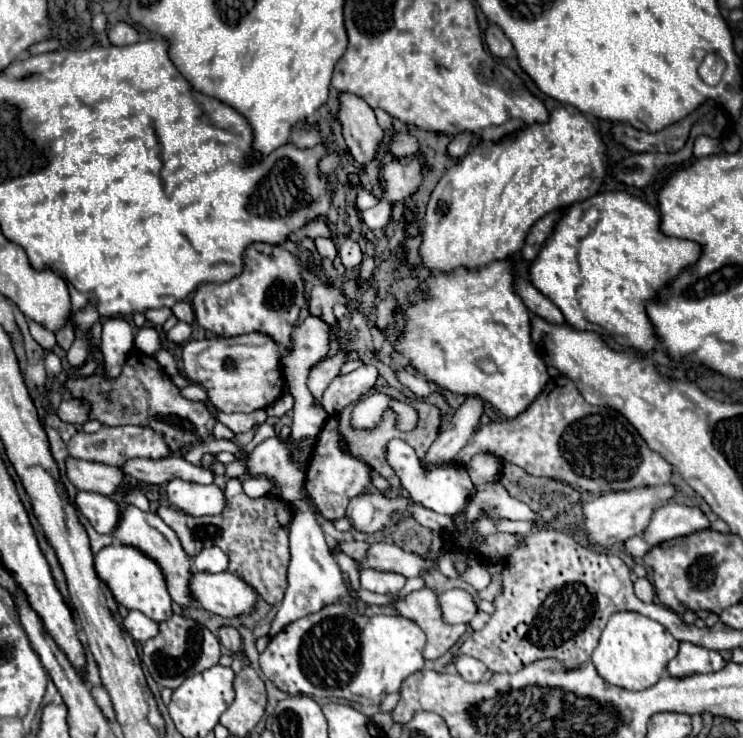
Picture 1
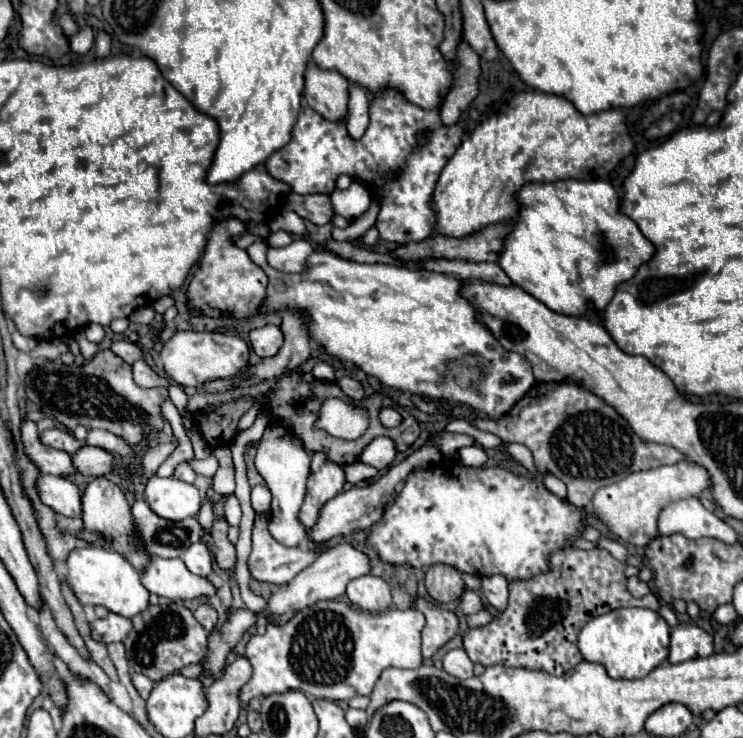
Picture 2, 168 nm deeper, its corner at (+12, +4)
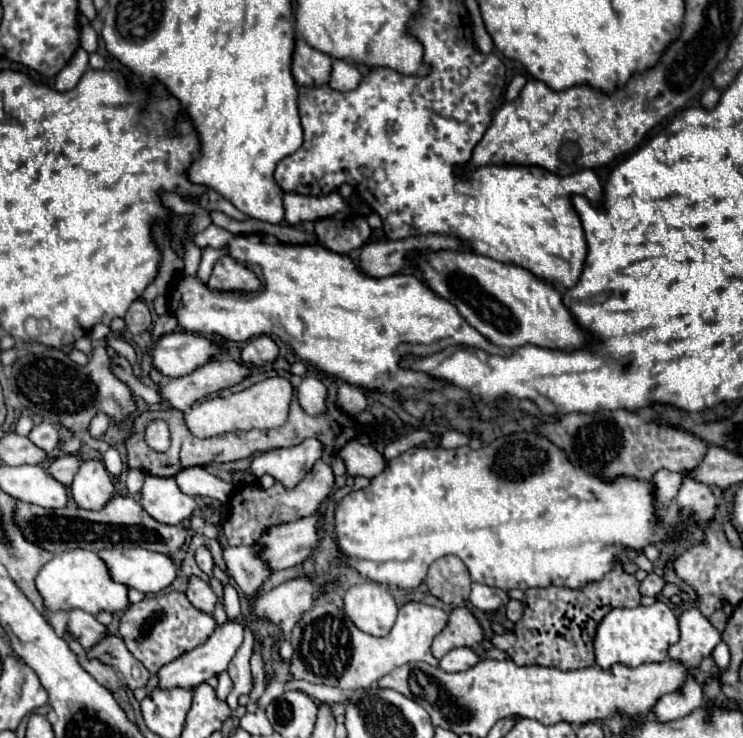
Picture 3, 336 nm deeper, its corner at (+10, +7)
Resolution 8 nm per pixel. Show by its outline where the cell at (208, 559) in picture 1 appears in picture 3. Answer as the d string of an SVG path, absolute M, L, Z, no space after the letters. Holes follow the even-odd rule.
M198 547L198 549L196 549L196 553L194 553L194 557L196 557L198 567L200 567L204 573L212 575L212 565L214 565L214 561L212 561L210 551L208 551L206 547Z

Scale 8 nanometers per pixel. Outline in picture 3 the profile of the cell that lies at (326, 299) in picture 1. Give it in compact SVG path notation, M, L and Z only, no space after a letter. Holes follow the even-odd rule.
M232 359L210 361L186 377L166 381L160 387L160 393L174 409L186 413L196 401L242 383L250 373L252 369L248 365Z

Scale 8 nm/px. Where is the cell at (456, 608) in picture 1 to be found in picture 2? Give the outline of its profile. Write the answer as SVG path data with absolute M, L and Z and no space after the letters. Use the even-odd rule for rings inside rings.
M466 590L464 594L462 594L462 598L460 598L460 610L468 616L468 614L476 614L476 612L480 612L484 608L484 602L480 600L480 596L476 594L476 592L472 592L472 590Z

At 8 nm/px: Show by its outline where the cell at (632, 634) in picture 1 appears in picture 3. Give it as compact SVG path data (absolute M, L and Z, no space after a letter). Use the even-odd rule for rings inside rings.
M656 601L650 607L632 607L632 609L612 609L598 625L594 635L594 655L596 665L608 669L614 663L628 667L638 667L642 663L658 663L668 659L668 647L678 641L678 619L670 607L662 601Z

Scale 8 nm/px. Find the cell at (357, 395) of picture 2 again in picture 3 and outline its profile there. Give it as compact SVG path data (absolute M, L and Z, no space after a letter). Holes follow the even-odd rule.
M342 383L338 387L338 405L344 413L354 417L366 409L366 397L360 387L350 385L350 383Z

